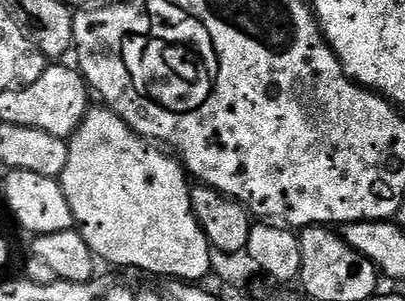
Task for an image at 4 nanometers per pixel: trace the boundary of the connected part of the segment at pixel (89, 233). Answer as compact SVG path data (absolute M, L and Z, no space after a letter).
M89 108L72 134L68 141L66 171L58 178L70 203L75 228L101 262L109 261L124 269L157 273L161 279L200 283L213 272L214 250L194 215L193 186L184 166L171 152L139 137L112 109L99 108Z

